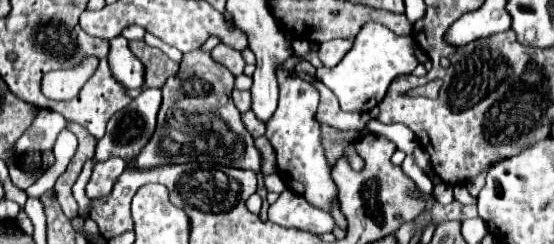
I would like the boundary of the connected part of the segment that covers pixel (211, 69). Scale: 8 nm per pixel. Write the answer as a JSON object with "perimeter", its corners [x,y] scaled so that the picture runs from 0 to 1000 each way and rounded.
{"perimeter":[[[365,189],[332,221],[321,303],[307,311],[292,352],[292,426],[282,500],[282,533],[267,574],[267,598],[253,615],[235,697],[267,697],[296,672],[332,664],[375,664],[404,672],[419,689],[469,697],[469,623],[458,598],[458,566],[440,525],[433,459],[419,418],[422,311],[390,254]]]}

